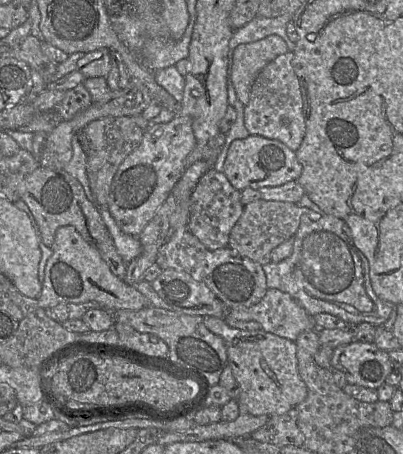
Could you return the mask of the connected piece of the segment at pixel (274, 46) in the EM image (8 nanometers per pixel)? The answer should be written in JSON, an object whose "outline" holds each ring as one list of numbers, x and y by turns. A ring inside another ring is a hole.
{"outline":[[277,35,238,45,233,52,231,82,239,101,245,106,251,87,260,71,272,60,285,54,288,47]]}

